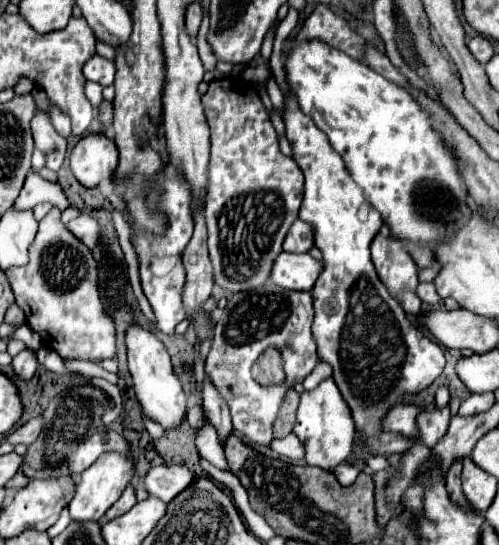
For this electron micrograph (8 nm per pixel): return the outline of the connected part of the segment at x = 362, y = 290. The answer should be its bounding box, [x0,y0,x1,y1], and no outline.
[285,95,445,465]

